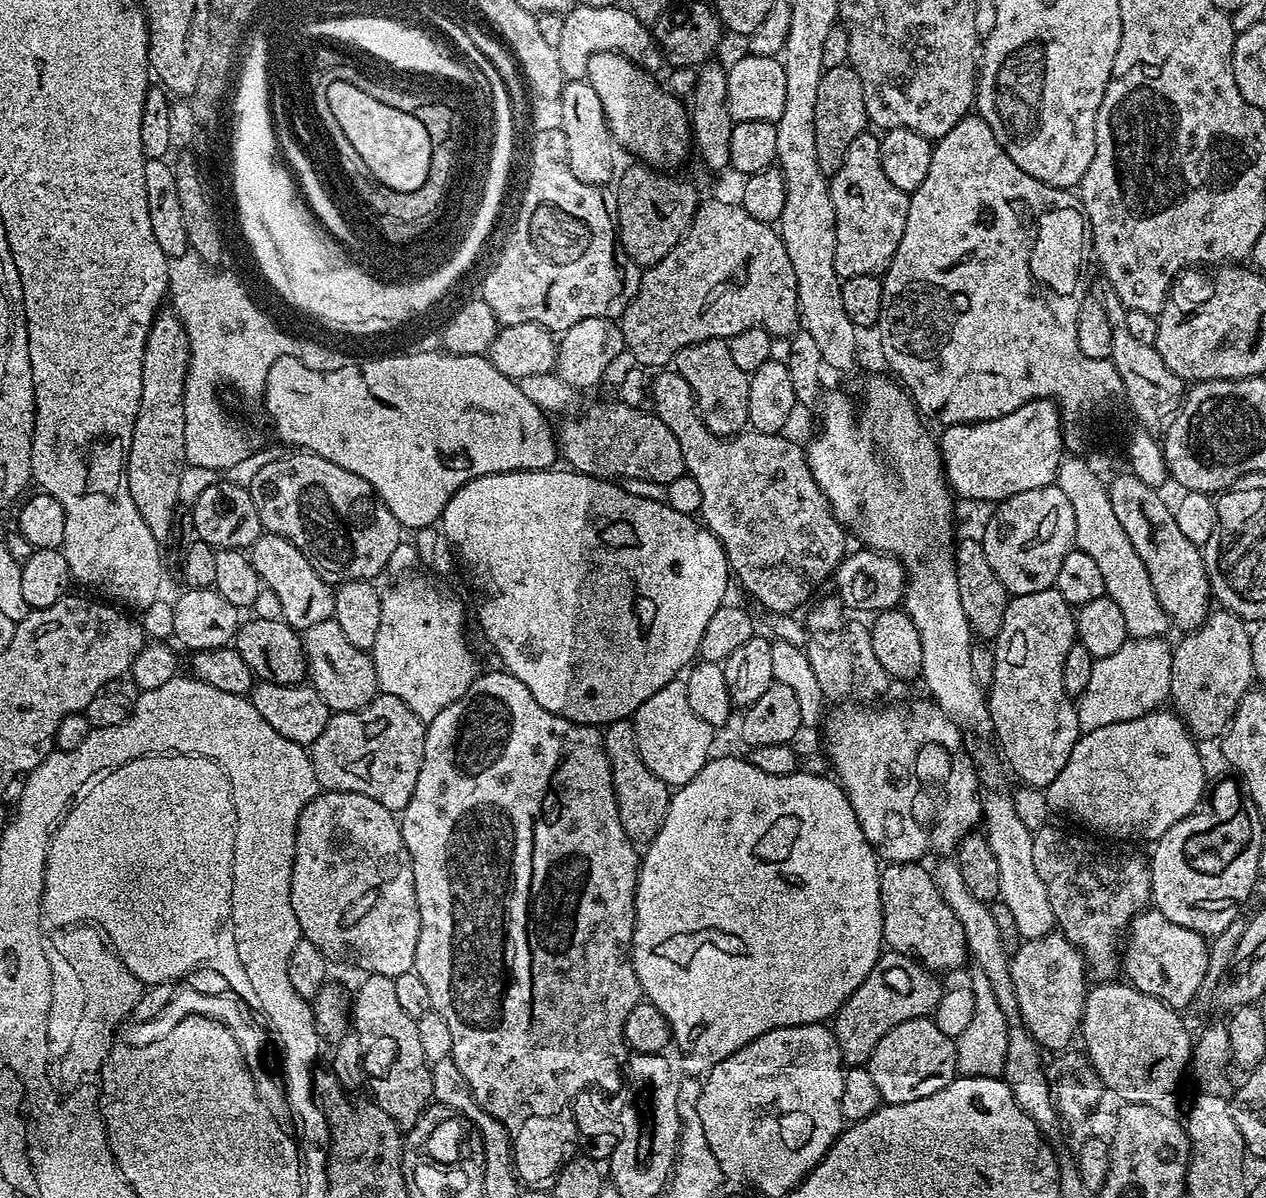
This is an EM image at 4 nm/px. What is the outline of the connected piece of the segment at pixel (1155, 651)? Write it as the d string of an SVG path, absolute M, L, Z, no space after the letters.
M1151 636L1150 638L1129 638L1127 642L1118 650L1114 650L1114 654L1109 656L1101 656L1096 660L1094 670L1090 670L1090 683L1087 684L1086 690L1075 701L1076 713L1078 714L1078 722L1080 723L1081 733L1089 732L1090 730L1098 730L1098 726L1110 726L1114 722L1126 722L1133 720L1139 716L1145 716L1148 712L1155 712L1161 707L1163 700L1167 701L1170 696L1170 682L1172 681L1172 650L1173 645L1167 644L1167 639Z

